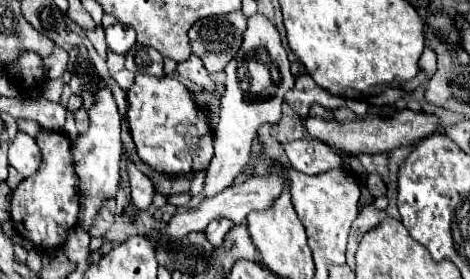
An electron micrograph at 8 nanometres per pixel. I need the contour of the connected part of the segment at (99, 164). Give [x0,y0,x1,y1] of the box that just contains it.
[72,81,122,229]

